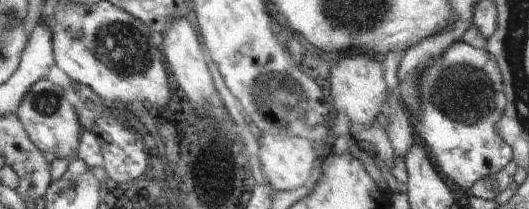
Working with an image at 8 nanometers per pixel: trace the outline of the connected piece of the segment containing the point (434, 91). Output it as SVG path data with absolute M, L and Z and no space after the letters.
M462 40L455 42L437 63L422 71L419 81L421 112L410 120L438 171L448 174L458 186L467 190L478 180L500 172L513 159L512 149L495 130L507 103L503 88L501 72L491 54Z

